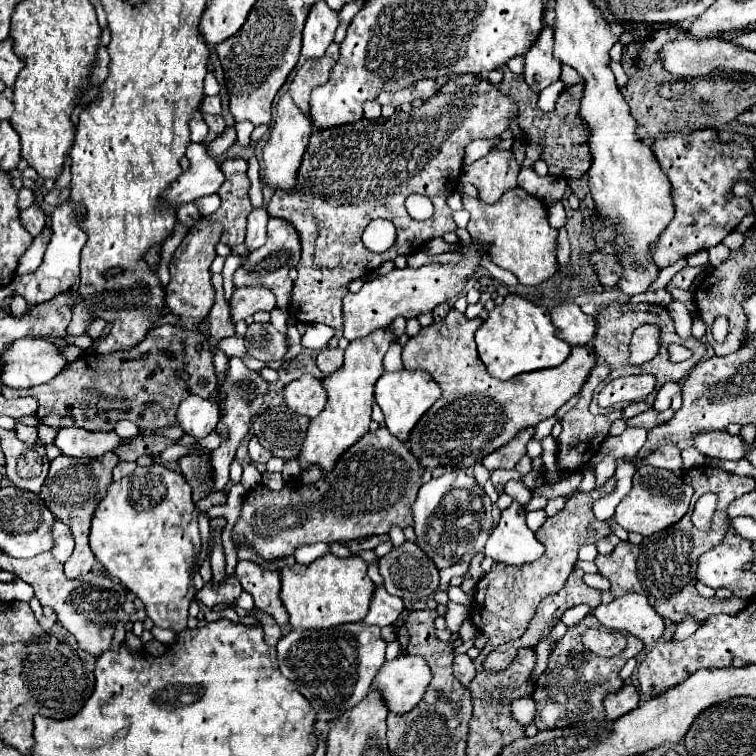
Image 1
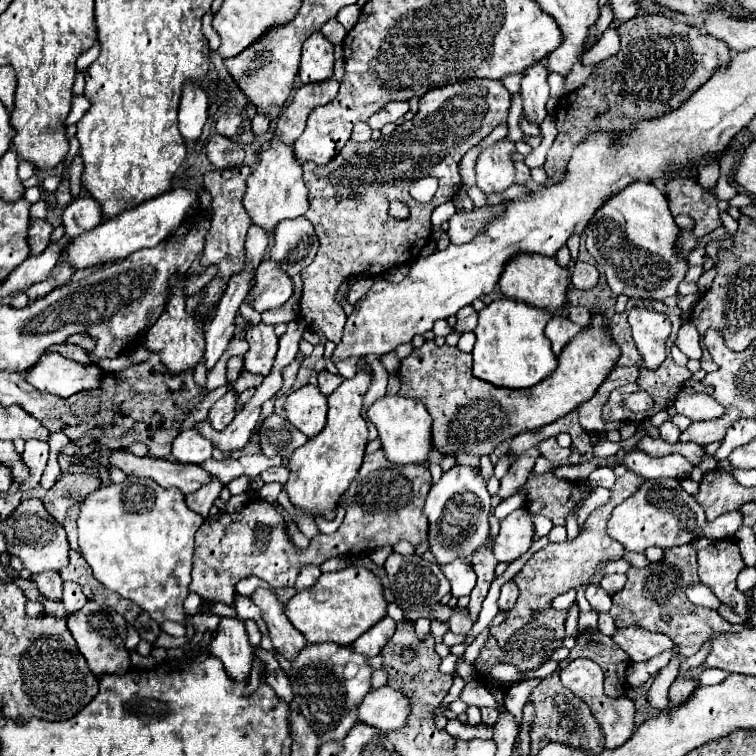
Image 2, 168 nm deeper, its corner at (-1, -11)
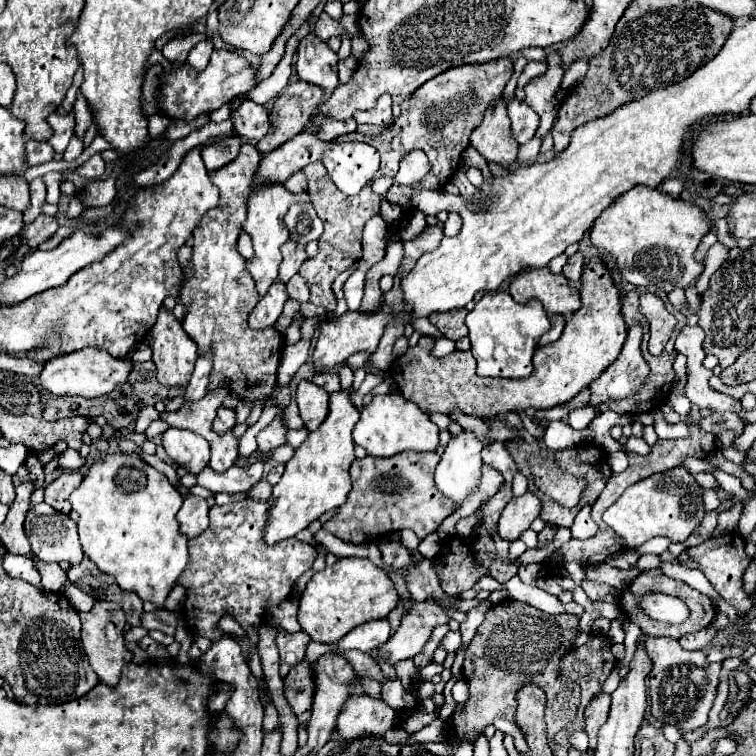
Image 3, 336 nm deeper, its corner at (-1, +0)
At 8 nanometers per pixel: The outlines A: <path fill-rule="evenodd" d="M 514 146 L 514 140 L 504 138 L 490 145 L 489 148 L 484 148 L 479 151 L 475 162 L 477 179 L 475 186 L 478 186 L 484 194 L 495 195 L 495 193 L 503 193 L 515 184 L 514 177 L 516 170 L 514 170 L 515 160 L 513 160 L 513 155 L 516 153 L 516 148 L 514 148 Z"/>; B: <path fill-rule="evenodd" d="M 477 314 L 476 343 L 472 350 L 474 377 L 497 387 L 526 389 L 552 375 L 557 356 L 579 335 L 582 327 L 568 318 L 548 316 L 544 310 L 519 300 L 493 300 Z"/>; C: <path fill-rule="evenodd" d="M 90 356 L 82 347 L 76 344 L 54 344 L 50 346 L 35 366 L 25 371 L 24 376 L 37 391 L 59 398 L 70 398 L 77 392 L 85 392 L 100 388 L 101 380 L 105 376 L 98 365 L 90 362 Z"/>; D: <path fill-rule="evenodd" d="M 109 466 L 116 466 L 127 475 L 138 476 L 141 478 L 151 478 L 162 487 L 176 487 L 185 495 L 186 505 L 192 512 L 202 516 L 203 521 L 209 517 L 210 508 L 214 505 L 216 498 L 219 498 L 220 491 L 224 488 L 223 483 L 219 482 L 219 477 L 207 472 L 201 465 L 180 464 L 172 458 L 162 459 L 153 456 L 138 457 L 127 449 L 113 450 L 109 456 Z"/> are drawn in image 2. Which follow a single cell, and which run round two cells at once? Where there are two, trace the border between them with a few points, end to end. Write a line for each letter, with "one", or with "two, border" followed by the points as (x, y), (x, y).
A: one
B: two, border (551, 317), (545, 323), (544, 332), (550, 342), (551, 351), (556, 356)
C: two, border (45, 353), (57, 352), (87, 365), (91, 364)
D: two, border (214, 475), (207, 483), (185, 495)

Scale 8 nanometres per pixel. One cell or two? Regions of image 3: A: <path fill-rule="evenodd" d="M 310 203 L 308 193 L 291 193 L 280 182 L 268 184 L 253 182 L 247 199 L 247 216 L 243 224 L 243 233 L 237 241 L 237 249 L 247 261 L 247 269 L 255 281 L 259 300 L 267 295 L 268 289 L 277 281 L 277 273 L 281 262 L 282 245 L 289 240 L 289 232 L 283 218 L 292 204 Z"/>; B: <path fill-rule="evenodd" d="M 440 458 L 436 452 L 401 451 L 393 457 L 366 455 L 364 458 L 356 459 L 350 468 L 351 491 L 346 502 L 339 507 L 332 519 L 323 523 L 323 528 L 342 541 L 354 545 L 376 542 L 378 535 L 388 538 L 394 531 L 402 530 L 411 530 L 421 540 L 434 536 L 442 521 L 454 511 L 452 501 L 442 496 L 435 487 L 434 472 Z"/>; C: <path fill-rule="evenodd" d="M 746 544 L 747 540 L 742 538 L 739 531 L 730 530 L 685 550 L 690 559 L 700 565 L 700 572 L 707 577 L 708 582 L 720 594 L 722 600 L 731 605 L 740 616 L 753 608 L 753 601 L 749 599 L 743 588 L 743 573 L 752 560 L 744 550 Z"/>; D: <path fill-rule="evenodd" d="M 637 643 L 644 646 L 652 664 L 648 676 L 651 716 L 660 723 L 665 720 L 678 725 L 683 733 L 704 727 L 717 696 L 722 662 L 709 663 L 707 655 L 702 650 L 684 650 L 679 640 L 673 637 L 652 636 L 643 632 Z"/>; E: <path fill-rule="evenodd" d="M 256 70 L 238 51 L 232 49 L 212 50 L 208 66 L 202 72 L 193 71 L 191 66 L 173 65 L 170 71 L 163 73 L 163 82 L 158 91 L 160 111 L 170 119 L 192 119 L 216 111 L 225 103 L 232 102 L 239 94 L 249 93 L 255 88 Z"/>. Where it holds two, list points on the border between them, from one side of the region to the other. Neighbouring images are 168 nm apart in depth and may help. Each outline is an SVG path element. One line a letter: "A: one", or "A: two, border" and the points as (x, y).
A: two, border (243, 232), (251, 238), (254, 253), (253, 257), (247, 262)
B: one
C: one
D: one
E: one

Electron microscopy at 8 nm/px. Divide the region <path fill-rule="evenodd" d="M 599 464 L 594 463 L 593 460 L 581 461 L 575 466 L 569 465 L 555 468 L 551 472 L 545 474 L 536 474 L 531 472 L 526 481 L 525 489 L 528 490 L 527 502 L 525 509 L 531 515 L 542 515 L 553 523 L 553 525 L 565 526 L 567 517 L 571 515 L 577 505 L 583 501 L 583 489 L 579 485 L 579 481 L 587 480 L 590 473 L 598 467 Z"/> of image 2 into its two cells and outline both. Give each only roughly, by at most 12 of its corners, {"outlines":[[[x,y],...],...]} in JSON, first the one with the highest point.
{"outlines":[[[581,461],[555,468],[552,473],[570,481],[587,480],[599,464]],[[531,472],[525,509],[553,525],[583,501],[579,481]]]}

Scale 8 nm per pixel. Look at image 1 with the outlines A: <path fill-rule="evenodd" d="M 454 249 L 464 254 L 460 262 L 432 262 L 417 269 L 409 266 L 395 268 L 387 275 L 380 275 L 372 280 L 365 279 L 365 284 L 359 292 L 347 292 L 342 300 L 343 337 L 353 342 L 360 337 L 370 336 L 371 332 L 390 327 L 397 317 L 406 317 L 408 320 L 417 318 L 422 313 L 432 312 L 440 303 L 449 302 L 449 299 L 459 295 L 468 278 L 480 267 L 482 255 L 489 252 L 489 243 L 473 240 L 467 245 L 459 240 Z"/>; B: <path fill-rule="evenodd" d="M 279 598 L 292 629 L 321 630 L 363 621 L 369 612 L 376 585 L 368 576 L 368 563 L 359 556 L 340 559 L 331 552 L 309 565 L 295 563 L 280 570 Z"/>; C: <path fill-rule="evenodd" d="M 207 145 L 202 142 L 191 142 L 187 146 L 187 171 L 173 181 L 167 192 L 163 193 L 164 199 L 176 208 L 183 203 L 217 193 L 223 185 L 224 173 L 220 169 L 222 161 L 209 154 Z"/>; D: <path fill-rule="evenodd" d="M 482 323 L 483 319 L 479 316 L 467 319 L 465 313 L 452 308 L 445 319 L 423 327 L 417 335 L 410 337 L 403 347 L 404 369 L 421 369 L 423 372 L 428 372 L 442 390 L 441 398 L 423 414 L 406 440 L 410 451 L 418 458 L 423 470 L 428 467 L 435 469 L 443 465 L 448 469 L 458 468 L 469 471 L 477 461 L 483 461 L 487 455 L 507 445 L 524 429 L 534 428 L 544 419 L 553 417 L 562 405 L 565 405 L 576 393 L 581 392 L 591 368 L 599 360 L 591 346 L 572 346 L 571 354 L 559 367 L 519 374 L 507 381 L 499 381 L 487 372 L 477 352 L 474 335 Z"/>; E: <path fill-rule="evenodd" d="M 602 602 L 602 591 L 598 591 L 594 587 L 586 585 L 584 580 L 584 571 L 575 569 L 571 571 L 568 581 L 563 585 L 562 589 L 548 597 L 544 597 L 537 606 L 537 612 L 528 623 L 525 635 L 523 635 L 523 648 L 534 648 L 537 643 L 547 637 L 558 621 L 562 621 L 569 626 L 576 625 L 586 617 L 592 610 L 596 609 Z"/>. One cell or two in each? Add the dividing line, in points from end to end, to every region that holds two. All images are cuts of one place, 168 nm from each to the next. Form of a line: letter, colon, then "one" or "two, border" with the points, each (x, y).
A: one
B: one
C: one
D: one
E: two, border (591, 610), (585, 603), (580, 602), (572, 607), (570, 606), (561, 615), (560, 620)

